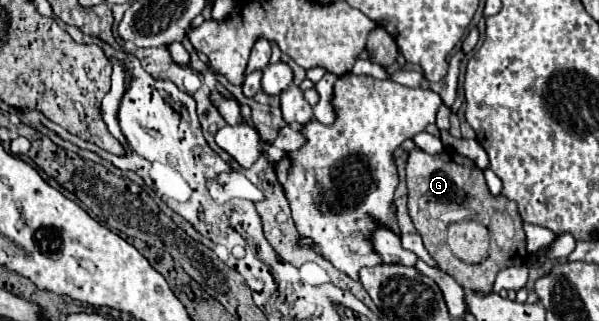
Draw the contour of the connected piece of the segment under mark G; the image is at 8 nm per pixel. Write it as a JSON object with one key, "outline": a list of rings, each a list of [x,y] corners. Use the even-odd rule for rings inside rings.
{"outline":[[[411,149],[407,155],[405,173],[407,173],[407,189],[409,189],[409,215],[417,227],[417,233],[421,235],[431,259],[445,273],[449,273],[463,289],[489,293],[501,269],[509,265],[527,263],[529,253],[525,249],[525,231],[523,231],[523,221],[517,213],[517,205],[503,195],[493,197],[487,189],[483,171],[471,159],[461,157],[455,151],[451,151],[451,155],[447,151],[439,155],[429,155],[421,149]],[[463,219],[481,221],[491,231],[489,257],[477,265],[469,265],[461,261],[459,257],[453,255],[453,251],[447,245],[447,225]]]}

